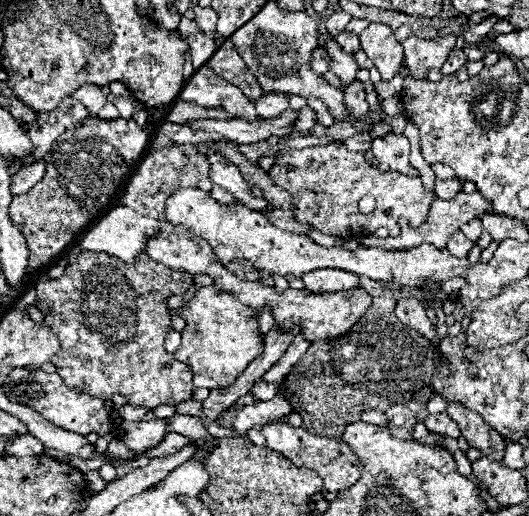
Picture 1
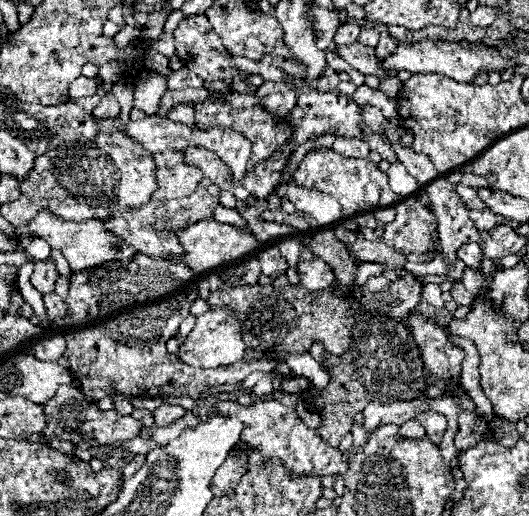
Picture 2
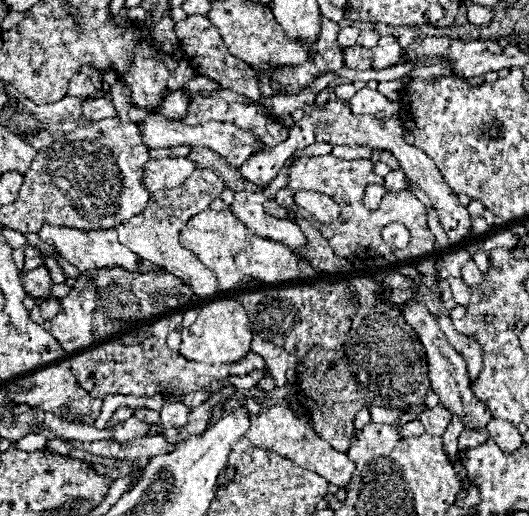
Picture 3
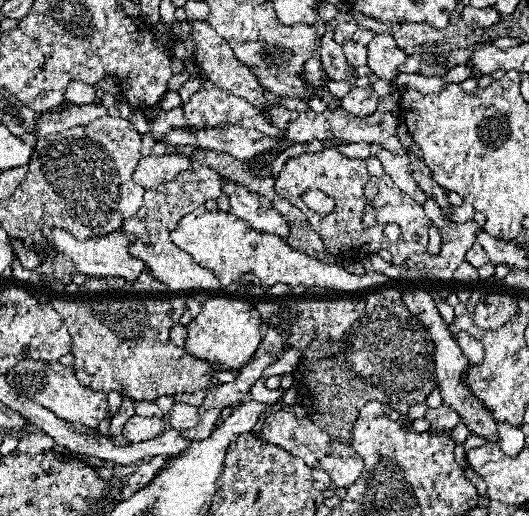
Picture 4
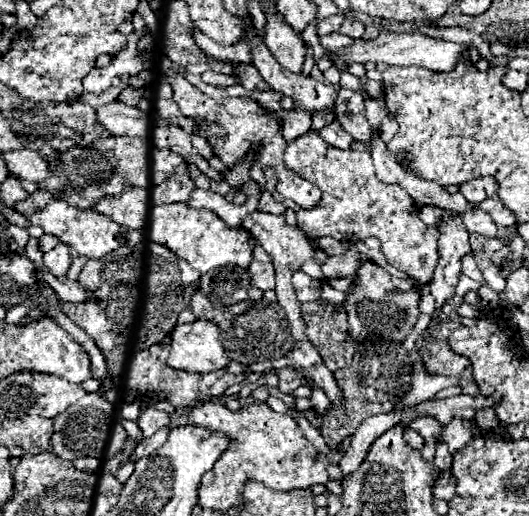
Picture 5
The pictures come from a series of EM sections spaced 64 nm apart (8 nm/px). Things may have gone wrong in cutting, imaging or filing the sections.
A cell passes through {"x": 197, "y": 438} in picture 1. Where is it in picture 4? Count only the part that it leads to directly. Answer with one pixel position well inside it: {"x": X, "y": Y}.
{"x": 183, "y": 417}

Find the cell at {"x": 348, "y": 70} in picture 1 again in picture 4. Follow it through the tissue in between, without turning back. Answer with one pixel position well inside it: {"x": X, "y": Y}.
{"x": 335, "y": 63}

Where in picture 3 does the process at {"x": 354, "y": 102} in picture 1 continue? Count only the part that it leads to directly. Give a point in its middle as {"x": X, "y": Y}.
{"x": 368, "y": 102}

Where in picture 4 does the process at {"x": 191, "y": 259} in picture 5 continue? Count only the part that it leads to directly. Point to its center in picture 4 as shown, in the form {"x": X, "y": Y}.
{"x": 226, "y": 246}

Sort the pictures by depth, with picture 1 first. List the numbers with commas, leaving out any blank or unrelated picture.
1, 4, 3, 2, 5

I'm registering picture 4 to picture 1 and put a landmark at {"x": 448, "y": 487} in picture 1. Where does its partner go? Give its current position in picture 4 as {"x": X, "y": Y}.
{"x": 449, "y": 480}

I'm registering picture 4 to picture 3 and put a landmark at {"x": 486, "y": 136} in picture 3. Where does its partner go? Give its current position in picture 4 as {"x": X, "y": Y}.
{"x": 482, "y": 140}

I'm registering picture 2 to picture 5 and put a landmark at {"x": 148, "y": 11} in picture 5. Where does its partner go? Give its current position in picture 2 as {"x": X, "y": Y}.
{"x": 131, "y": 16}

